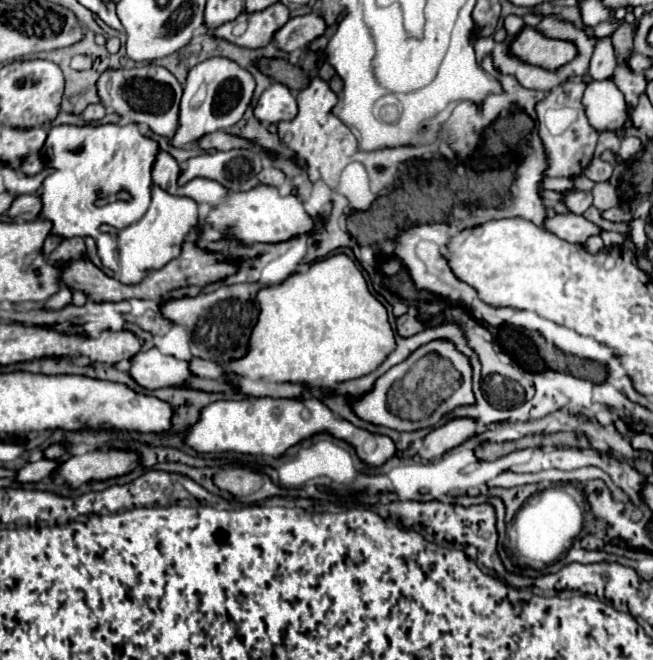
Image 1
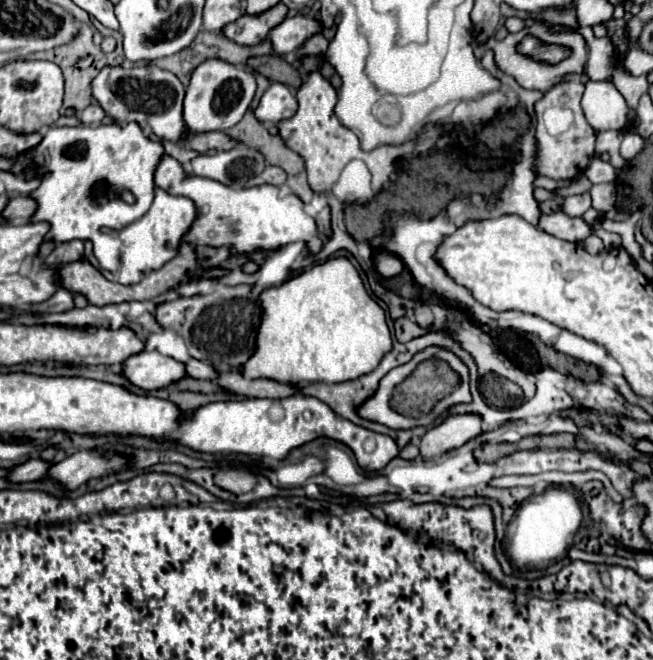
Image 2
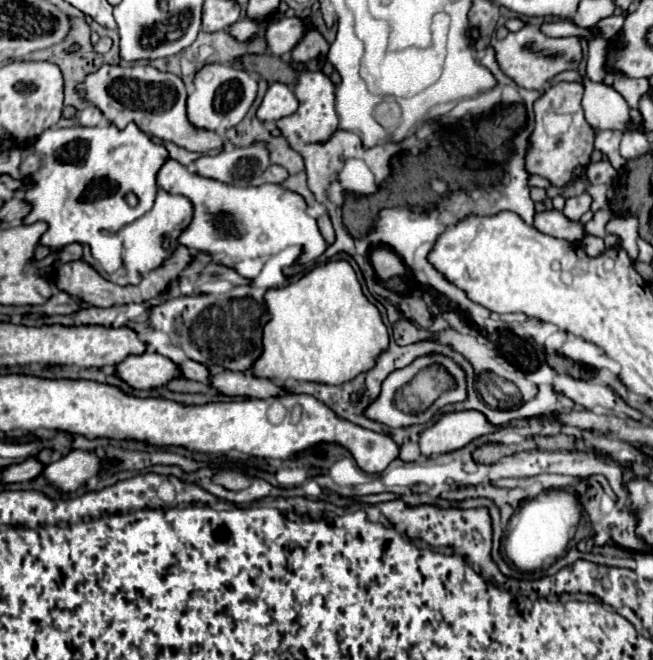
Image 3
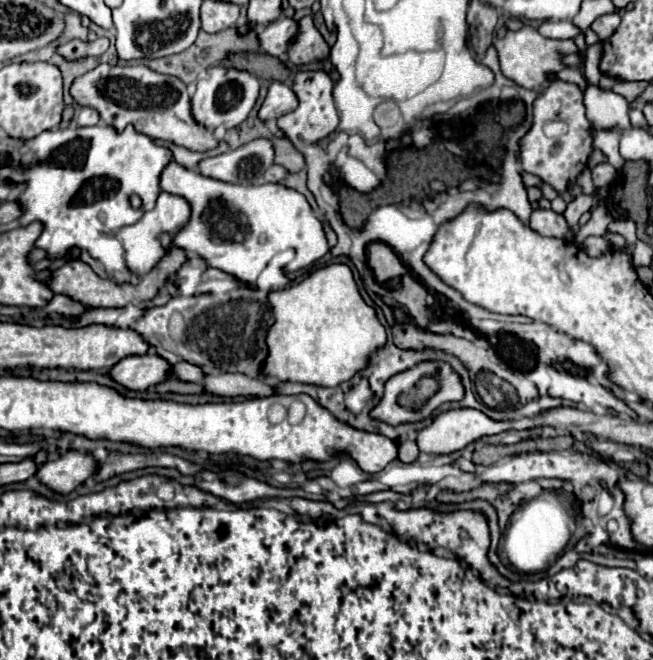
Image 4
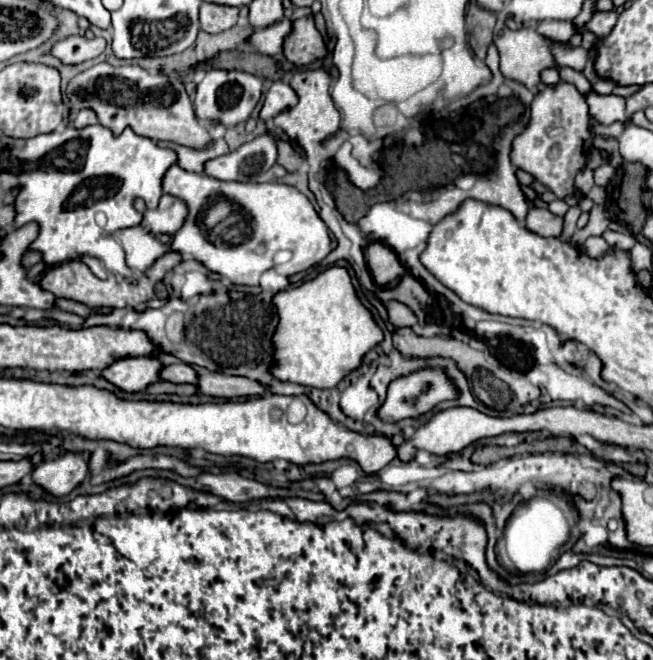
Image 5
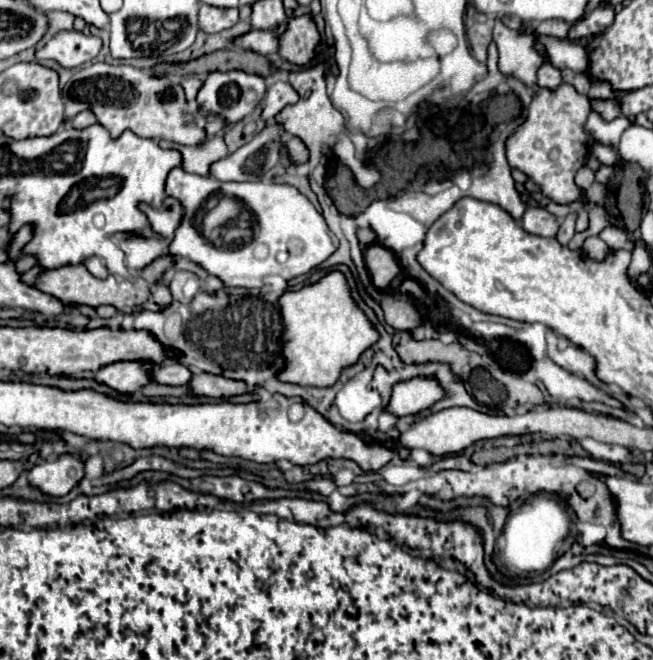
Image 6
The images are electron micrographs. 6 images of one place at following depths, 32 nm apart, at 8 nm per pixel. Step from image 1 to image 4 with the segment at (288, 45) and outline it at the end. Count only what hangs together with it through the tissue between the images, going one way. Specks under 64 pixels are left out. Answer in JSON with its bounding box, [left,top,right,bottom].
[256,16,298,56]

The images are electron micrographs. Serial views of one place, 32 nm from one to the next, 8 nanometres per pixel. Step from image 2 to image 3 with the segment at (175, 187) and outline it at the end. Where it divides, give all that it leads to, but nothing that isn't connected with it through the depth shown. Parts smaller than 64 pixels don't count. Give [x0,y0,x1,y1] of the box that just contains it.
[158,160,328,280]

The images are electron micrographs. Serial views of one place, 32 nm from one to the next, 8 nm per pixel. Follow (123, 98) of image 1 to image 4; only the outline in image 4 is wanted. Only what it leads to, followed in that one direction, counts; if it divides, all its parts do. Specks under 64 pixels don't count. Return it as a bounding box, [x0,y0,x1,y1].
[70,64,218,152]

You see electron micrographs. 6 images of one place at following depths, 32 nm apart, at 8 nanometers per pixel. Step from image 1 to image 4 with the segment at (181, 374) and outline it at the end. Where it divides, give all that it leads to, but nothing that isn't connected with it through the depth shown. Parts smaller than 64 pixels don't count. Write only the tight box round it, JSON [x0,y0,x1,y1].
[108,354,170,390]

